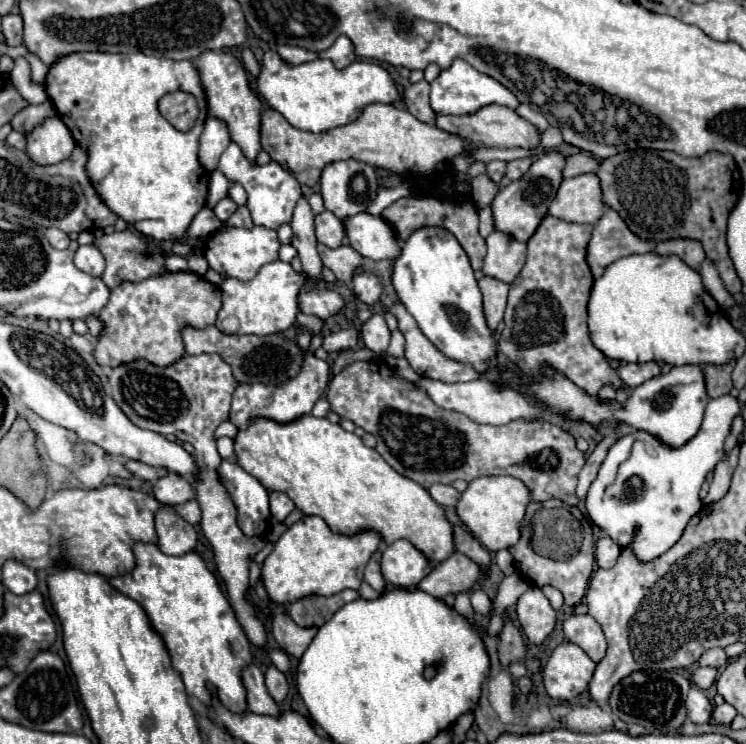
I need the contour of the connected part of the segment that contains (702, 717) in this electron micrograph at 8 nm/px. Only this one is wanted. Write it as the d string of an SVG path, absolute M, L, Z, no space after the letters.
M692 686L692 690L688 692L686 706L688 706L688 718L692 722L698 722L698 724L710 722L710 718L712 718L712 704L710 704L710 700L704 696L704 692L698 686Z

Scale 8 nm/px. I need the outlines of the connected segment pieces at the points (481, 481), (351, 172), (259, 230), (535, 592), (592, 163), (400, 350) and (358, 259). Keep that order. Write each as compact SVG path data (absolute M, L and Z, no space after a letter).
M484 476L476 478L468 484L468 488L460 494L456 504L456 514L462 524L486 546L490 552L498 552L502 548L510 548L520 540L518 522L524 518L526 506L530 502L528 488L512 476Z
M342 160L342 162L334 162L328 164L322 172L322 180L320 180L320 194L324 198L324 206L326 210L330 210L334 216L342 218L350 218L358 212L364 212L376 198L378 194L378 176L376 170L364 162L358 160Z
M254 226L252 230L244 228L228 228L224 232L212 234L212 238L206 242L206 260L212 270L216 270L224 278L238 278L238 280L252 280L260 266L276 262L278 260L278 248L280 240L276 236L276 230L268 230L262 226Z
M538 586L528 588L518 598L516 612L522 632L528 636L532 644L542 644L542 640L554 630L556 610L550 606L548 598L542 594Z
M580 152L576 156L566 158L566 166L562 170L562 176L564 178L572 178L572 176L586 174L586 172L596 172L596 170L598 170L598 162L592 156Z
M400 330L392 332L392 340L390 340L390 346L386 352L388 352L388 356L394 356L394 358L404 356L404 336L400 334Z
M318 244L318 252L324 266L330 268L340 282L350 282L354 272L362 268L362 256L356 254L356 250L352 250L350 246L328 248Z

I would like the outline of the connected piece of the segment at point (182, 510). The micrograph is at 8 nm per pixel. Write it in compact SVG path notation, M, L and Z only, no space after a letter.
M190 500L190 502L186 502L186 504L180 504L180 506L174 506L174 510L176 510L176 514L180 514L186 522L190 522L190 524L198 524L200 522L200 506L198 506L198 502L196 500Z

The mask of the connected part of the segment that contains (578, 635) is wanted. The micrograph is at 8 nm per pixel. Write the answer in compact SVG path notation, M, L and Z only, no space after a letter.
M584 614L584 616L568 616L562 624L564 628L564 636L568 642L580 646L594 662L600 662L606 654L606 638L604 632L600 628L600 624Z

